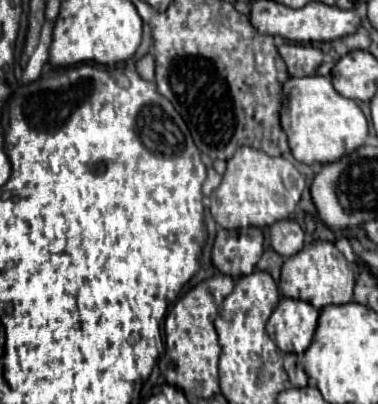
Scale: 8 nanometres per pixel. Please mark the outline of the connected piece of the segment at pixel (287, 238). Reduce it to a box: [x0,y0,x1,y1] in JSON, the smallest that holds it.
[270,220,304,258]

